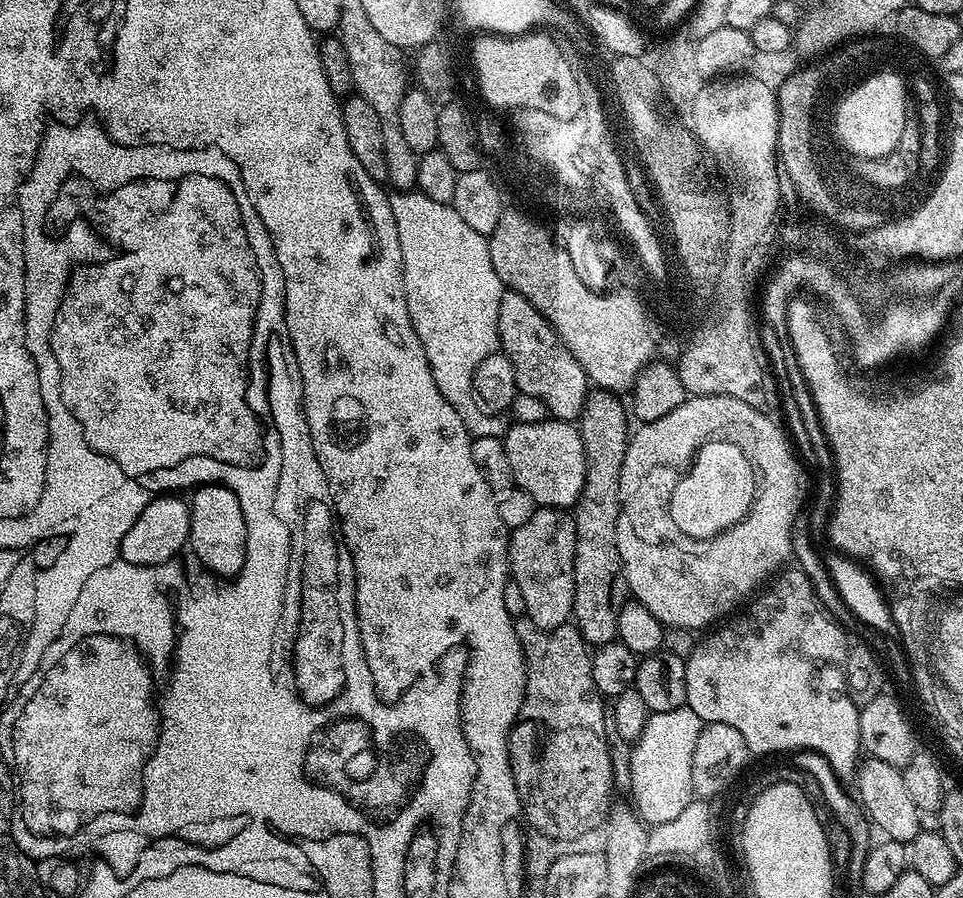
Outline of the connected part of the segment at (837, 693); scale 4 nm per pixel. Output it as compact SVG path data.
M799 566L781 571L743 612L744 616L732 618L737 620L729 619L713 627L707 633L709 636L692 653L687 653L684 665L686 707L694 710L705 724L734 726L734 730L746 738L749 753L772 752L775 748L809 748L832 767L838 779L851 781L860 766L862 745L860 709L849 698L844 681L844 663L850 647L850 640L844 637L845 629L821 604L812 580Z

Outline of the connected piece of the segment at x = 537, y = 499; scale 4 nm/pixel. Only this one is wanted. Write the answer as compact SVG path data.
M555 418L529 424L516 422L505 431L502 439L513 470L513 485L520 487L533 500L533 505L561 510L575 505L582 494L588 469L580 429L575 423Z

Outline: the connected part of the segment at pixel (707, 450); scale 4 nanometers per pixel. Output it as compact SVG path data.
M709 440L675 484L669 504L671 518L680 532L695 540L706 540L746 516L754 492L755 472L741 448L725 440Z

